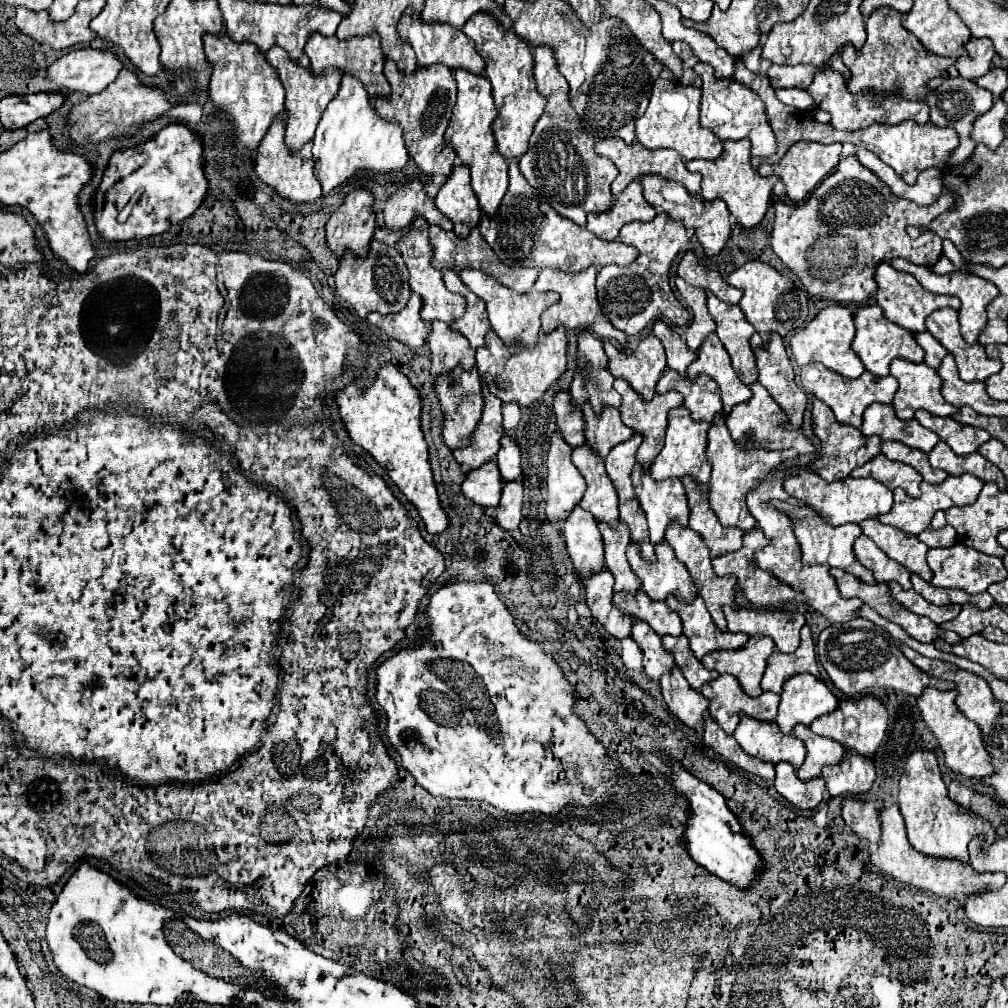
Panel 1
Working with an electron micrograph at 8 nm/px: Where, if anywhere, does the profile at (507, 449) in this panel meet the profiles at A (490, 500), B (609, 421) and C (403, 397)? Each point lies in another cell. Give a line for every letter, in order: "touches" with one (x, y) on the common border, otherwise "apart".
A: touches (498, 470)
B: apart
C: apart

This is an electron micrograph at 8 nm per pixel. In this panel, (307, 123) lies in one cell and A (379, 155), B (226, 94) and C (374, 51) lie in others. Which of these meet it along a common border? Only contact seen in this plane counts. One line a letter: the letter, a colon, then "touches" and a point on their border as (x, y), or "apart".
A: touches (327, 105)
B: touches (279, 78)
C: touches (326, 68)

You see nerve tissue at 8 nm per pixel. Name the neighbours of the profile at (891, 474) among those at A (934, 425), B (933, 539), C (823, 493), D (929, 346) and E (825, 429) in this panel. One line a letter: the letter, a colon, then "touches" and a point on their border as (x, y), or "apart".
A: apart
B: apart
C: touches (873, 478)
D: apart
E: touches (864, 464)

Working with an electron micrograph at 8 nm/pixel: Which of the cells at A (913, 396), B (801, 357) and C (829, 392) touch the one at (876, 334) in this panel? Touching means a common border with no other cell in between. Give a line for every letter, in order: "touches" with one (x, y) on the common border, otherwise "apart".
A: touches (902, 358)
B: touches (851, 343)
C: touches (875, 374)

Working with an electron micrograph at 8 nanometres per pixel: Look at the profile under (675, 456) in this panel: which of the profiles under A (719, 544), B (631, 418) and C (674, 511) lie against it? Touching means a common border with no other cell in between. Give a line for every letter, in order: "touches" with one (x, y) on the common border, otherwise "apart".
A: touches (694, 479)
B: touches (664, 434)
C: touches (664, 478)

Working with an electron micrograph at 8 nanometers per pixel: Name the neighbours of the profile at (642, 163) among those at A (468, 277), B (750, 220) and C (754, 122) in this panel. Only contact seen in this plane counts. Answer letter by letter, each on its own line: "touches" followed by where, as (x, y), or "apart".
A: apart
B: touches (697, 172)
C: apart

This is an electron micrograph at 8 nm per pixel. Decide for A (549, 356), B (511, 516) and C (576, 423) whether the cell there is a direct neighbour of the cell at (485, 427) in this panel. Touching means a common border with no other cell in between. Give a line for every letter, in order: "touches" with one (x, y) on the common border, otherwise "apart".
A: touches (492, 392)
B: apart
C: apart

